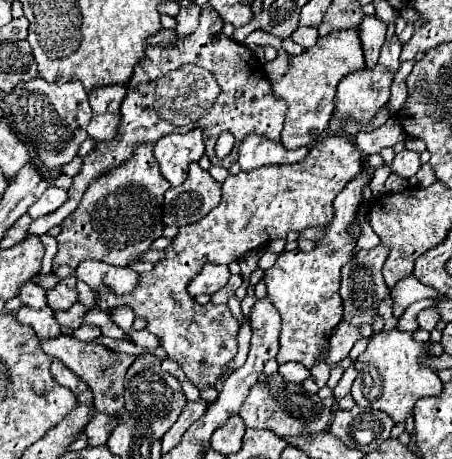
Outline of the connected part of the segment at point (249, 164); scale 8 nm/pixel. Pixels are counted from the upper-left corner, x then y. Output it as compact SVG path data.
M248 135L240 145L240 167L246 171L264 167L264 165L278 165L278 163L300 163L308 155L306 147L296 151L288 151L280 141L270 141L266 137Z

